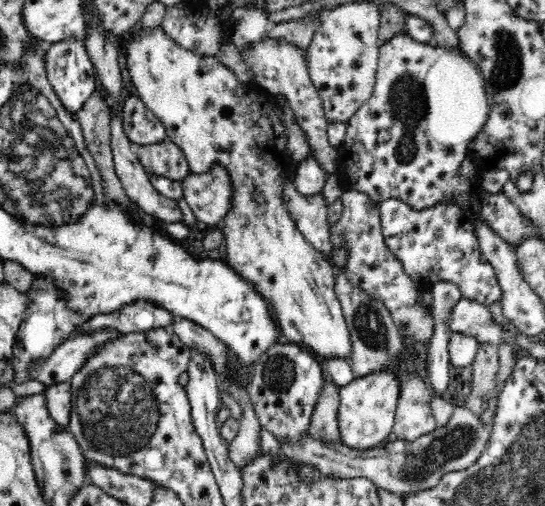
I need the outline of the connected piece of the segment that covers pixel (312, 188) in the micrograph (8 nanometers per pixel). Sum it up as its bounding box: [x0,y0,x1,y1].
[294,155,341,196]

